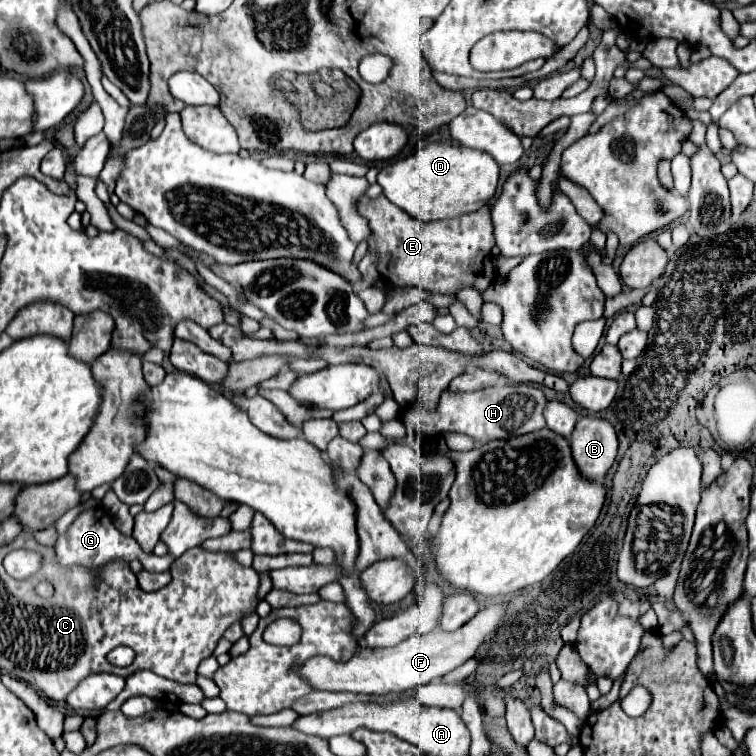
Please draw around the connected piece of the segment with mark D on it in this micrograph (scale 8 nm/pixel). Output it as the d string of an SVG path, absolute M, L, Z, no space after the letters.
M447 142L431 143L411 157L383 167L377 177L383 195L421 221L451 219L477 211L495 195L497 181L499 165L489 153Z

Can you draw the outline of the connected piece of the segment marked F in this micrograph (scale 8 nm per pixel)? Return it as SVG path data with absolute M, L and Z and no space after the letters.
M505 603L487 605L469 623L465 623L453 633L433 629L427 635L411 635L409 639L389 649L357 649L353 659L345 663L337 663L329 657L313 657L301 663L301 667L293 667L293 671L297 671L297 675L301 675L315 691L387 695L387 693L399 693L413 687L421 687L421 685L439 681L445 673L457 669L467 659L471 659L477 647L485 641L485 637L499 627L505 607L507 607Z

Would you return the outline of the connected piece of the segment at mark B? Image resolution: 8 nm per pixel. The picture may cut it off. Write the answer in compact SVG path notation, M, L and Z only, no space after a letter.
M579 419L569 445L577 471L589 481L601 481L617 457L617 433L605 419Z

